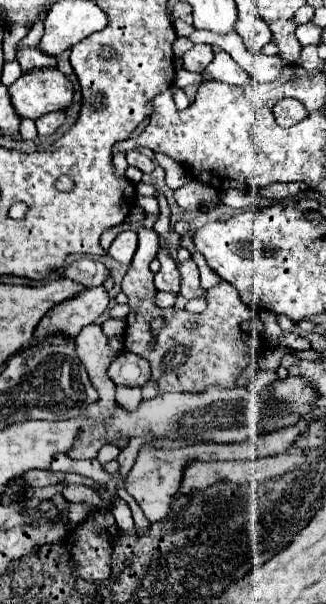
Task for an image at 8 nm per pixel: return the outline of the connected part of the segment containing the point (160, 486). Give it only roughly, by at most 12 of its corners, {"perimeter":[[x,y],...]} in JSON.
{"perimeter":[[245,443],[141,445],[125,481],[145,517],[167,515],[191,461],[241,461]]}

